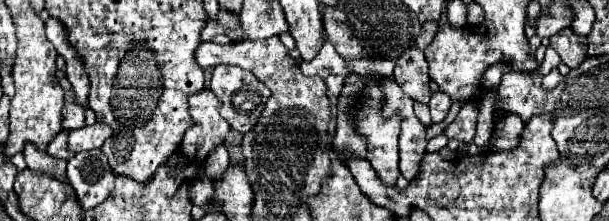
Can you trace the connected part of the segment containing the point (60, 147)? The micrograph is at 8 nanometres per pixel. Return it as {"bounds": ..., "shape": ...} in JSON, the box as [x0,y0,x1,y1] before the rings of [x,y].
{"bounds":[48,130,74,160],"shape":[[[62,130],[58,136],[54,136],[54,140],[50,142],[50,146],[48,146],[48,154],[50,156],[56,156],[56,158],[62,158],[62,160],[68,160],[68,158],[72,158],[72,154],[74,152],[70,152],[70,150],[66,150],[66,142],[68,142],[68,132],[66,130]]]}

